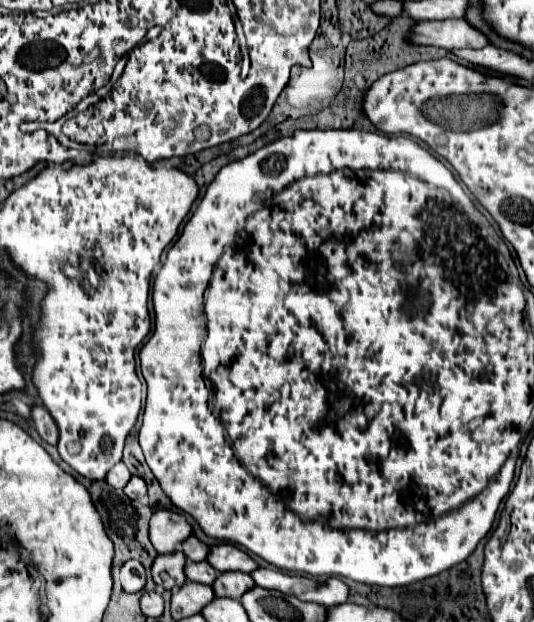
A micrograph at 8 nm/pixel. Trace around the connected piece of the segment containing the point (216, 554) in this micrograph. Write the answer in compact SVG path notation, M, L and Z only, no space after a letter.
M216 545L210 547L208 563L218 569L220 573L224 571L242 571L242 573L252 573L258 569L256 561L242 549L234 545Z

